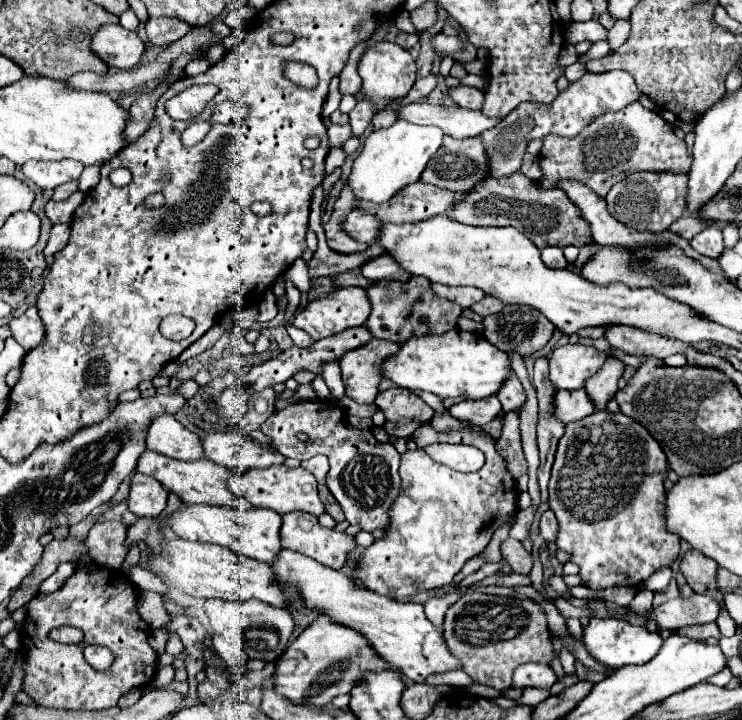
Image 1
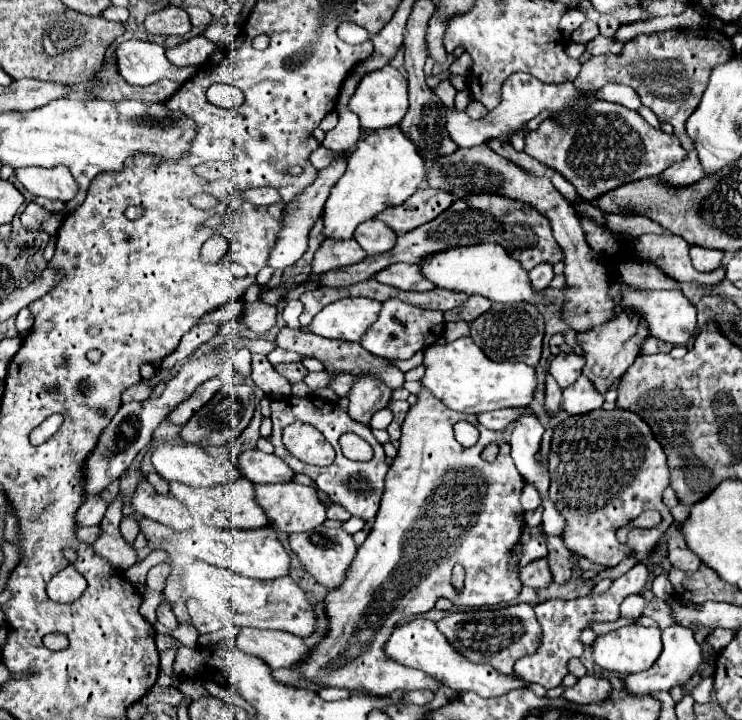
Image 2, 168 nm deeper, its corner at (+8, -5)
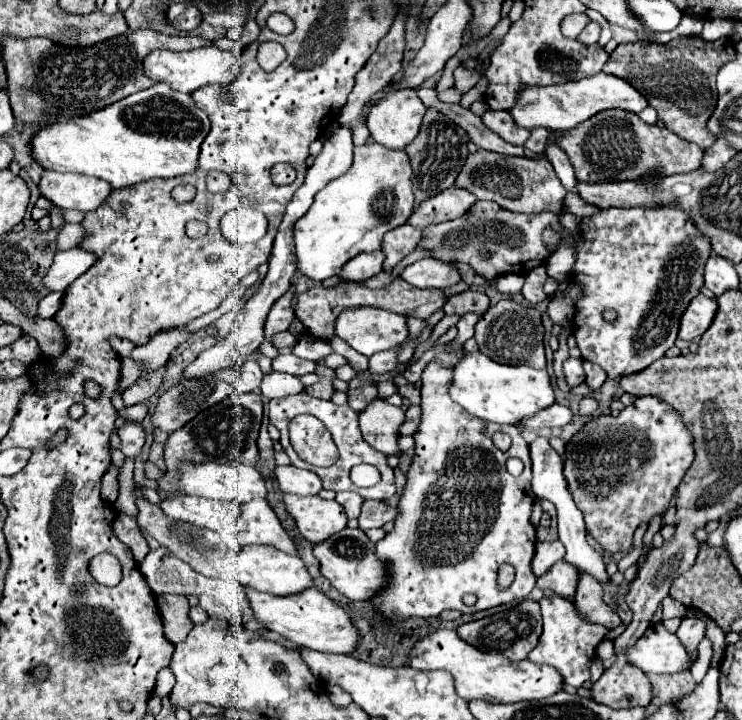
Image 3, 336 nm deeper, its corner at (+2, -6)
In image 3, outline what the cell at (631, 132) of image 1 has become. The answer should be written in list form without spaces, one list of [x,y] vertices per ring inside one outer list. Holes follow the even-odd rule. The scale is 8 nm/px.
[[[622,109],[596,113],[588,121],[582,121],[582,125],[576,125],[560,139],[560,145],[570,157],[576,179],[584,183],[638,181],[650,173],[660,173],[662,177],[688,173],[702,165],[704,153],[704,149],[690,141],[682,141],[672,131],[660,129],[658,125],[648,125],[640,121],[638,115]]]

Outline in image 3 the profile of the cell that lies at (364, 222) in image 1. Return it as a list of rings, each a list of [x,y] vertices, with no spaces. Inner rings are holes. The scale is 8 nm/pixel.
[[[408,223],[388,231],[384,235],[384,245],[382,245],[382,251],[386,255],[384,271],[390,273],[406,255],[410,255],[418,247],[420,239],[422,239],[422,229],[416,229]]]

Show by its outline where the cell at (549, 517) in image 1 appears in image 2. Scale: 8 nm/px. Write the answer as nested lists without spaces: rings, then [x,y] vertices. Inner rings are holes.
[[[546,534],[546,548],[548,548],[548,566],[552,572],[552,580],[558,584],[564,584],[570,574],[572,574],[572,564],[570,564],[570,550],[566,550],[562,538],[558,536],[548,536]]]

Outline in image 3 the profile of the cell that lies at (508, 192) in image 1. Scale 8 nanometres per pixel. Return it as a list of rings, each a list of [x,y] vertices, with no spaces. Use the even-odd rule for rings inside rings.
[[[478,201],[462,217],[426,227],[420,247],[430,249],[432,257],[438,257],[442,261],[468,263],[470,267],[474,267],[474,271],[480,277],[496,277],[498,273],[524,275],[530,269],[542,265],[550,255],[548,247],[542,241],[542,229],[548,225],[556,231],[560,229],[556,213],[522,215],[522,213],[510,213],[492,201]],[[482,247],[492,251],[492,257],[488,261],[482,259],[482,255],[480,255]]]

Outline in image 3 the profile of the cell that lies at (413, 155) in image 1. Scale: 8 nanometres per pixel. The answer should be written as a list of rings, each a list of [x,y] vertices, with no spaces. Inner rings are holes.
[[[366,143],[354,149],[354,161],[350,169],[330,181],[316,197],[308,213],[298,219],[294,225],[294,241],[296,241],[296,269],[310,281],[324,281],[340,273],[344,263],[360,253],[372,253],[382,249],[382,237],[390,229],[400,227],[408,221],[414,211],[414,195],[412,195],[412,171],[408,165],[408,157],[404,151],[384,149],[378,143]]]

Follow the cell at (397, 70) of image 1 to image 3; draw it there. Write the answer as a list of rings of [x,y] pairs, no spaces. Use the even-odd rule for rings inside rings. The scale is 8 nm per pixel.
[[[398,89],[398,91],[390,91],[386,99],[382,99],[378,105],[372,107],[366,125],[376,143],[380,143],[388,149],[404,149],[418,135],[424,113],[426,113],[426,107],[418,99],[416,89]]]

